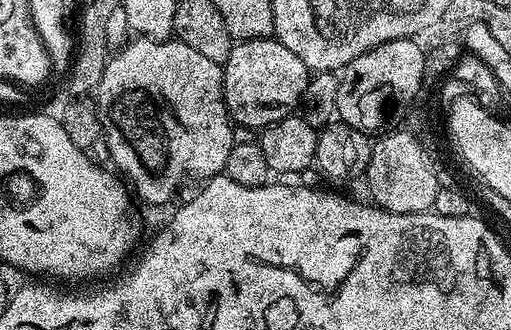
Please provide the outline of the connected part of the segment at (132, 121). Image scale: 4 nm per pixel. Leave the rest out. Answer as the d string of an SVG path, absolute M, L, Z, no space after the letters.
M143 36L131 40L105 62L94 102L102 119L102 142L108 145L111 165L123 175L135 197L137 194L152 206L164 206L187 178L207 180L221 173L226 156L230 156L234 123L224 103L224 72L221 63L206 60L202 52L194 52L185 42Z

